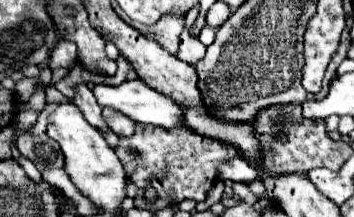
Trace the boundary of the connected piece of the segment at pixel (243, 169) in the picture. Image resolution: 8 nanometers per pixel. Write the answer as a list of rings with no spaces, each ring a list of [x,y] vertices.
[[[235,156],[233,160],[219,166],[219,180],[233,180],[233,182],[249,184],[255,178],[257,178],[257,170],[249,166],[249,162],[243,160],[241,156]]]

